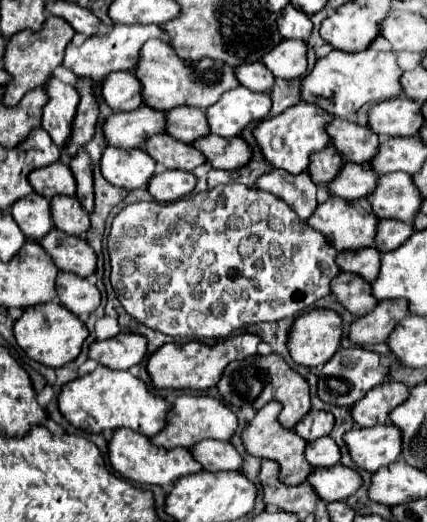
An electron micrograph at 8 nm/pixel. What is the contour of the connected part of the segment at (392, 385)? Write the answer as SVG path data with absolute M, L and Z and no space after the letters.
M385 382L377 388L371 388L365 398L353 404L351 414L359 426L377 426L387 424L393 408L403 404L409 398L409 386L403 382Z

